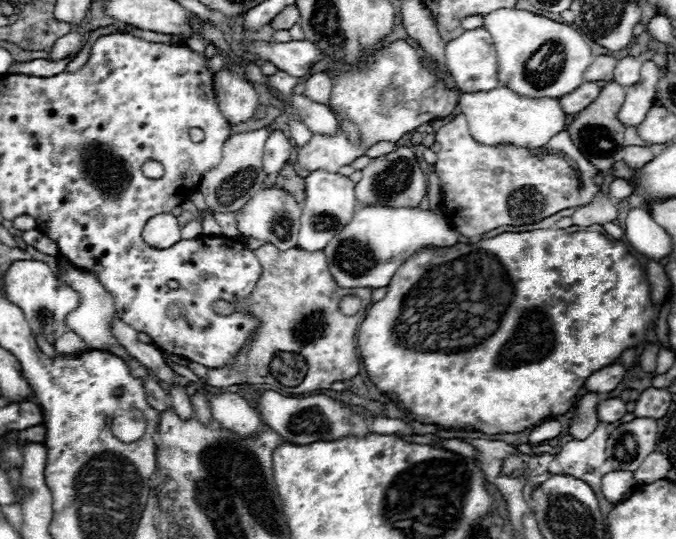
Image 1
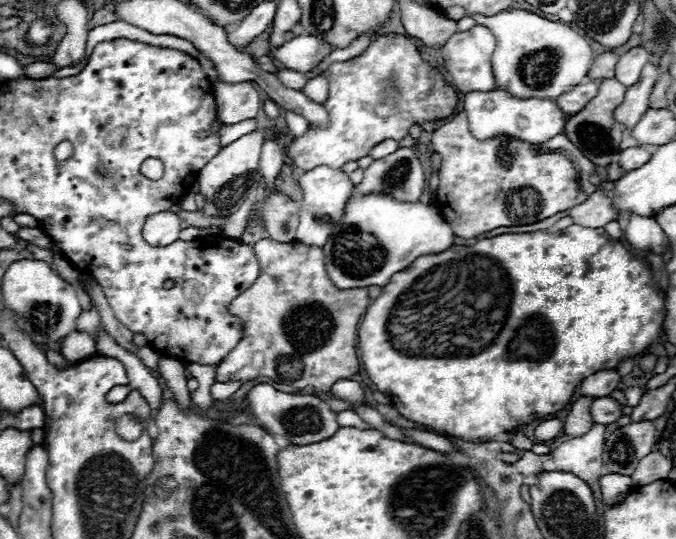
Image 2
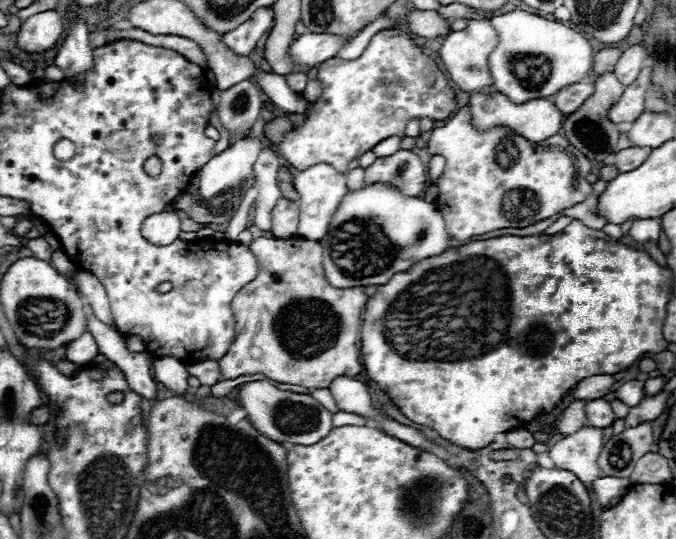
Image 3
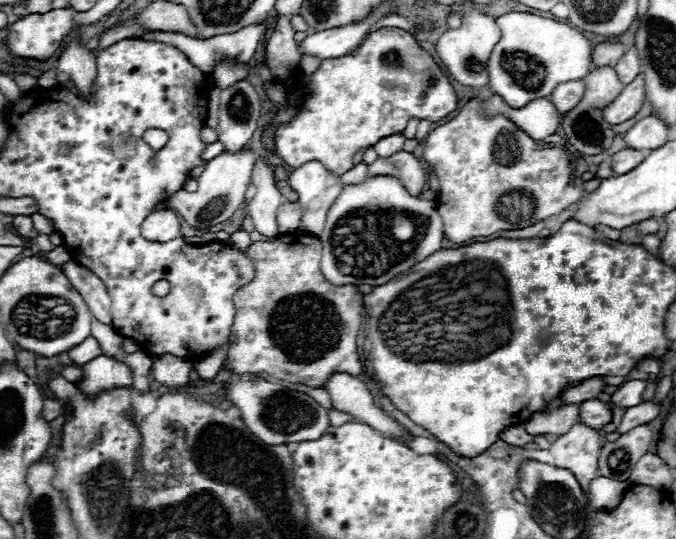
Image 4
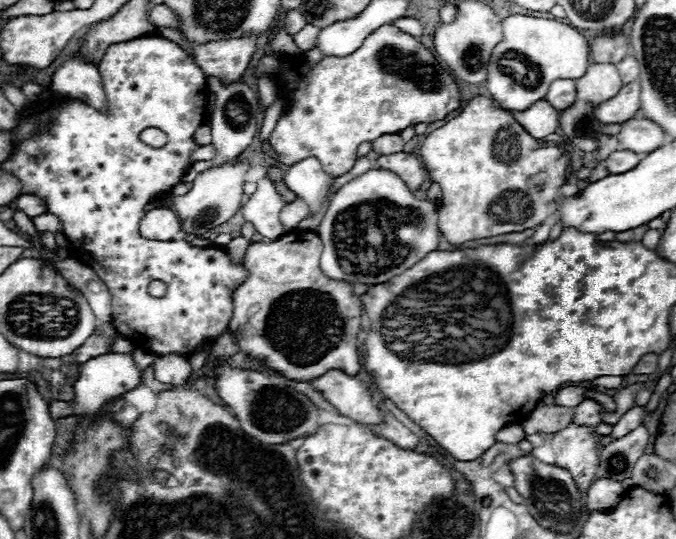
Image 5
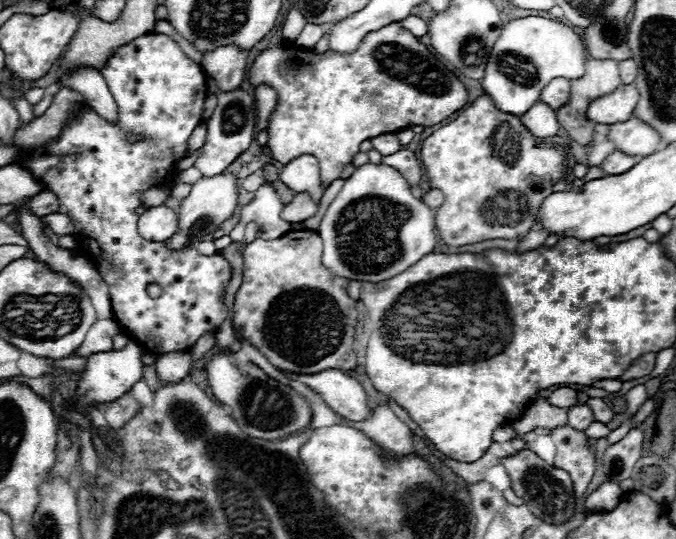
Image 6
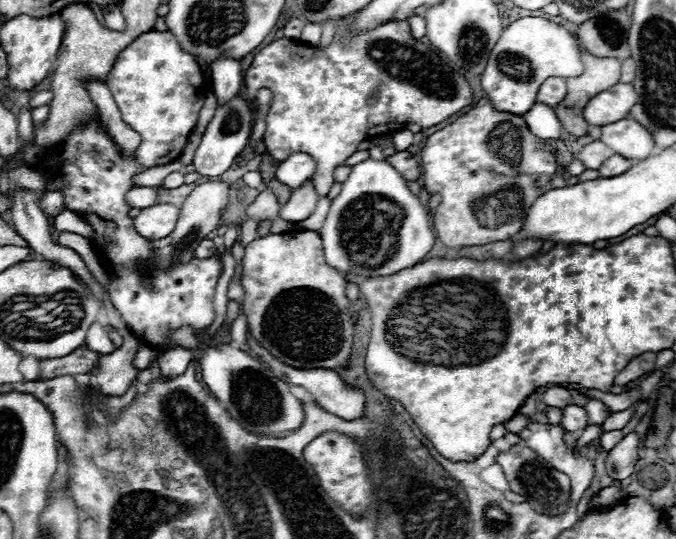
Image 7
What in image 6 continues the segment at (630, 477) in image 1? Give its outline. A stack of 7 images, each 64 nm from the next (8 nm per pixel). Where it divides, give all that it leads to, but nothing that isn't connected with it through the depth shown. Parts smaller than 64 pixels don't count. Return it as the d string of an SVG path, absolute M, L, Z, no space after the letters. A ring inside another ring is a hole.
M602 482L588 498L586 498L586 510L600 512L600 510L612 510L616 508L624 498L624 490L616 482Z

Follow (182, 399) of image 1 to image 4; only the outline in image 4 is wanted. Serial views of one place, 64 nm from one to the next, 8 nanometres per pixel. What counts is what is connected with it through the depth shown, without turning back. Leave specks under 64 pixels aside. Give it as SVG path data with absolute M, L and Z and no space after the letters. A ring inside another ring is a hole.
M172 354L158 356L152 366L154 380L170 388L184 388L188 384L188 374L190 374L190 362L176 358Z

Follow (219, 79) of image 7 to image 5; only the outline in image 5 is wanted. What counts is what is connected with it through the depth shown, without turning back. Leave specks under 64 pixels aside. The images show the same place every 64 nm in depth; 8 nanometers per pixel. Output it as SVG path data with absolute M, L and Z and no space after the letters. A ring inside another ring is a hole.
M246 34L240 38L222 38L212 42L190 42L192 60L206 76L216 76L226 84L238 82L256 50L256 36Z

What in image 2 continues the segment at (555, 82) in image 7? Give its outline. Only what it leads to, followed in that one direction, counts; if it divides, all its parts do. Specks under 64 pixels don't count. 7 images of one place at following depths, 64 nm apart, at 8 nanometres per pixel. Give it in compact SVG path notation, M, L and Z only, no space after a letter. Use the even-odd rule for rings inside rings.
M586 82L586 84L574 86L570 92L562 94L560 98L556 98L556 104L562 108L564 114L576 114L576 112L580 112L596 94L598 94L598 84L596 84L596 82Z

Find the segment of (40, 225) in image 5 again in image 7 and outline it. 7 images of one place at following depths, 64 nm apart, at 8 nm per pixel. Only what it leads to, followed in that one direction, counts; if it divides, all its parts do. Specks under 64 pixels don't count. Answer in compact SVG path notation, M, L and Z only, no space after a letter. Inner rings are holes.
M68 210L54 216L54 228L58 232L76 232L76 234L88 238L88 240L96 240L96 236L92 234L92 228L84 220L80 220L80 216L76 216L76 214L68 212Z

